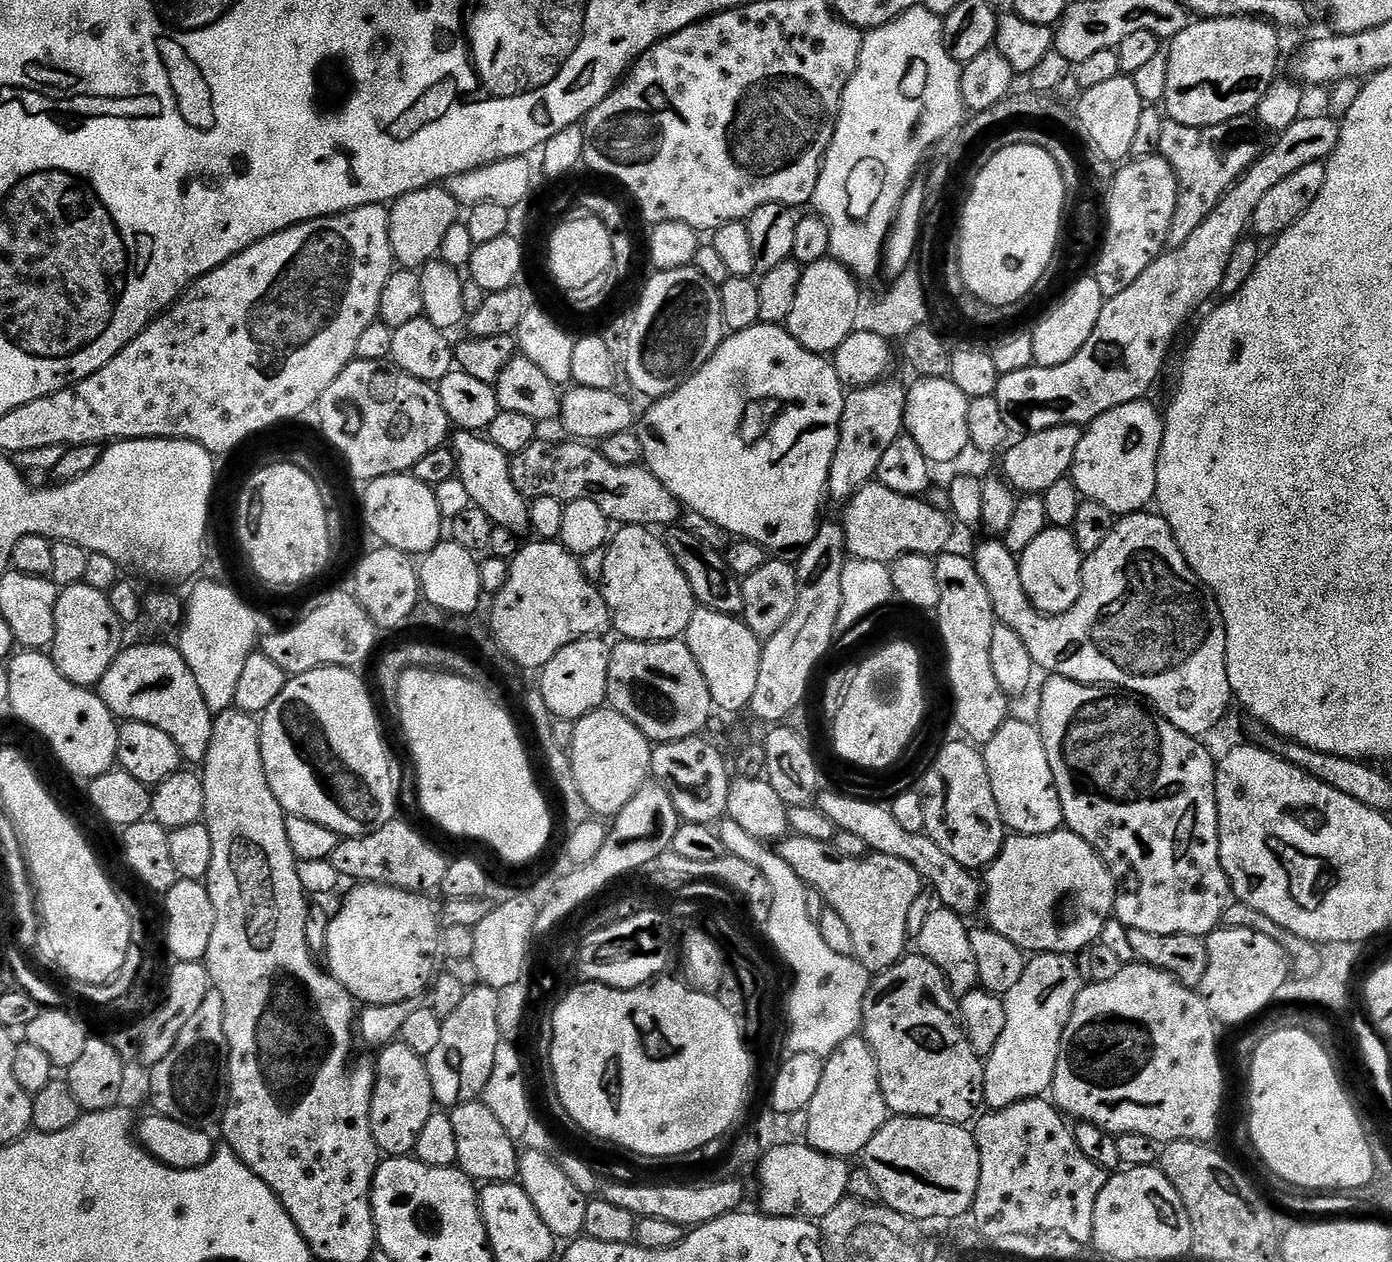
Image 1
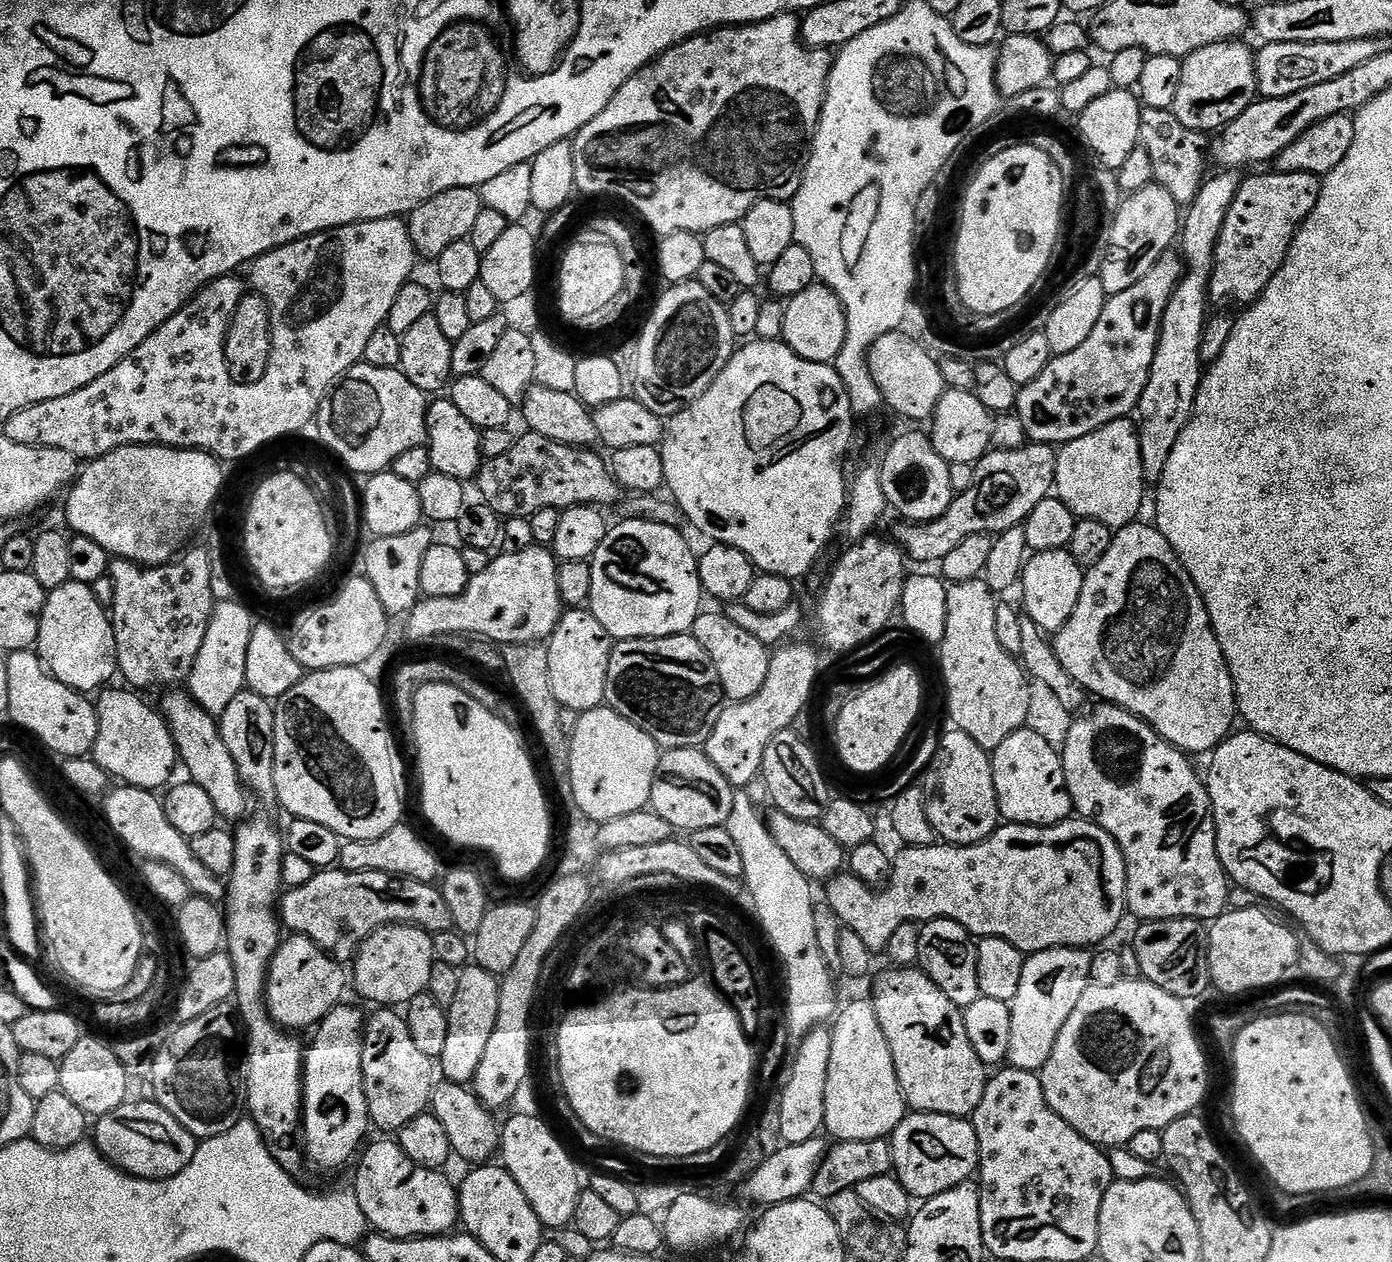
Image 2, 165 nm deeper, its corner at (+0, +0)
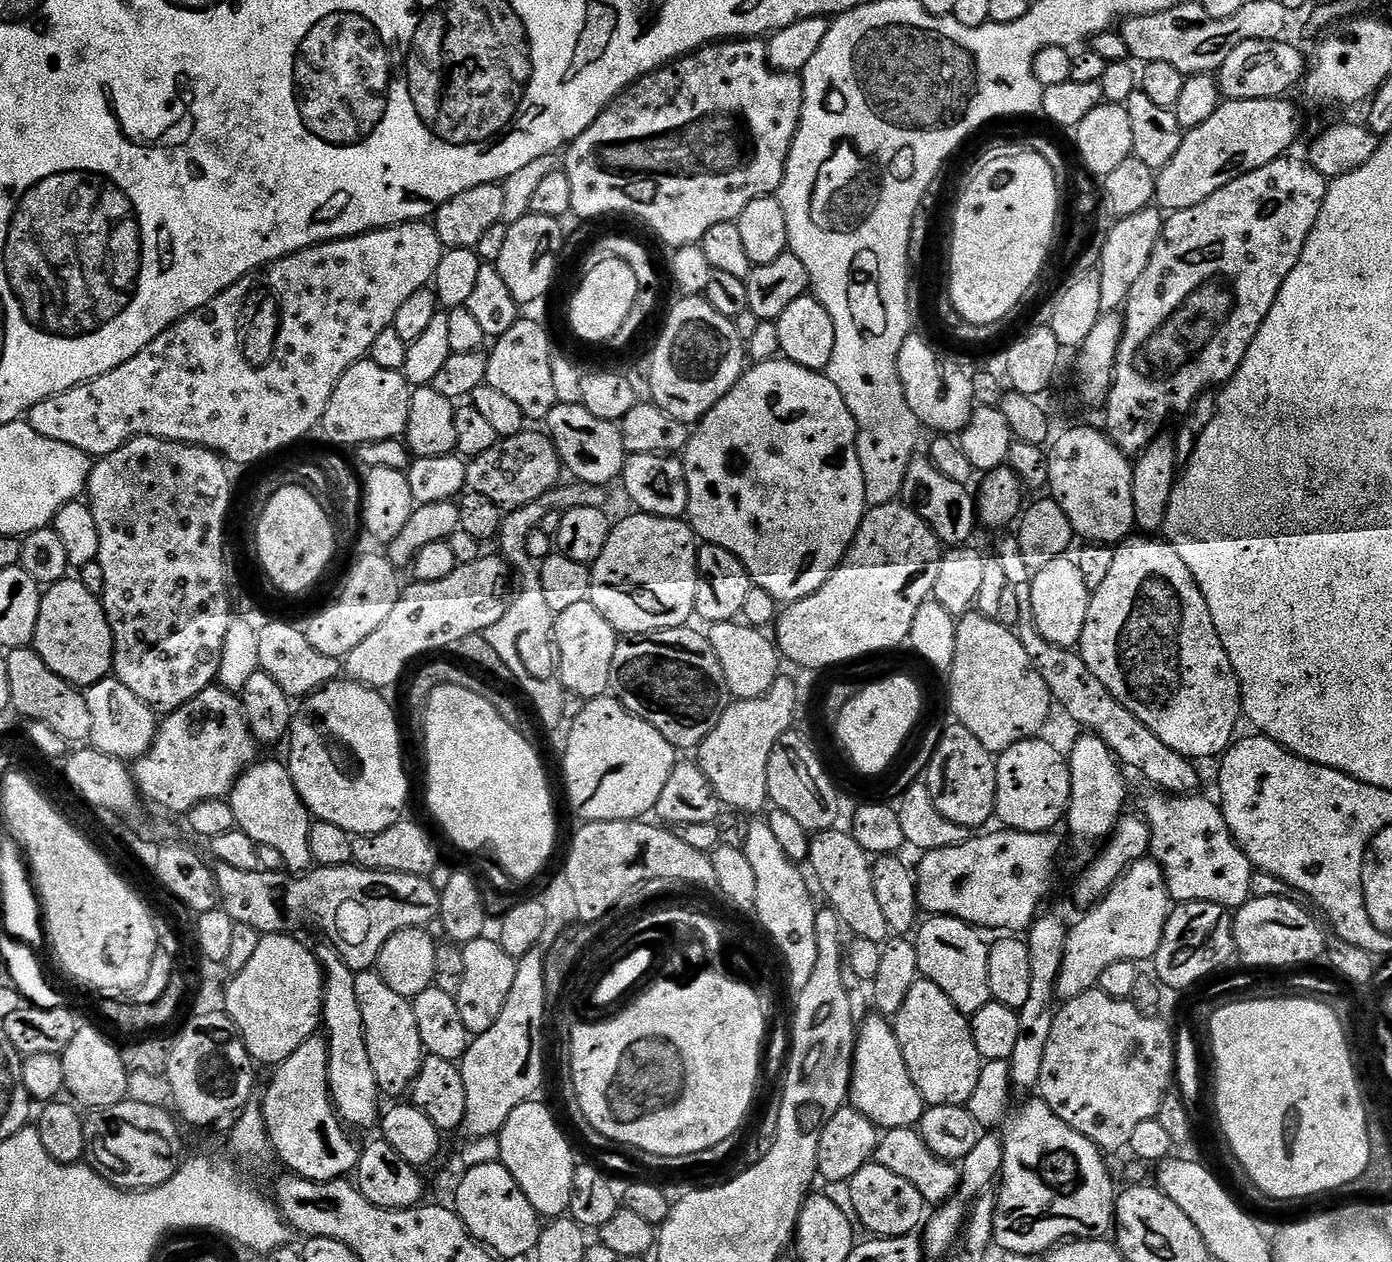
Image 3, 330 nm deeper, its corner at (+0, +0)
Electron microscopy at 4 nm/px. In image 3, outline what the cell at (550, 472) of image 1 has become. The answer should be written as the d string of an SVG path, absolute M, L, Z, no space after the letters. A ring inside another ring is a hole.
M525 430L516 436L505 436L497 439L490 450L471 457L467 461L467 487L490 498L490 502L494 502L501 510L524 508L540 497L549 495L558 484L558 453L551 439L543 431L540 432Z

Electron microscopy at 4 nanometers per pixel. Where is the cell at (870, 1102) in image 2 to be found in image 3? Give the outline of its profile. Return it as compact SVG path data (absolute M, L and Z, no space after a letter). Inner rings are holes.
M869 1014L859 1021L856 1055L852 1062L850 1104L881 1130L910 1128L919 1125L924 1117L926 1105L908 1073L900 1039L883 1015Z

